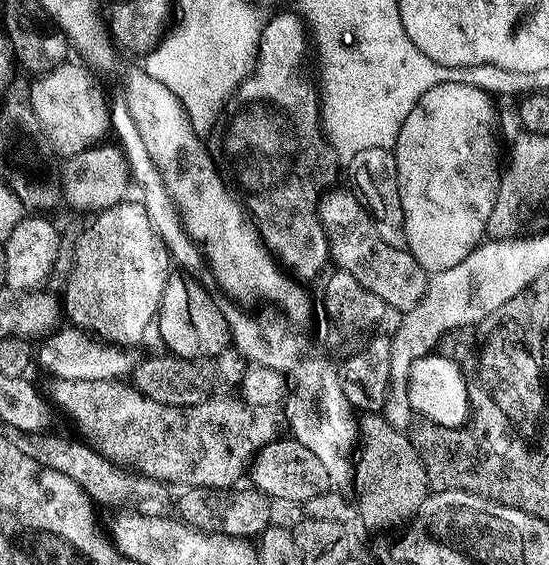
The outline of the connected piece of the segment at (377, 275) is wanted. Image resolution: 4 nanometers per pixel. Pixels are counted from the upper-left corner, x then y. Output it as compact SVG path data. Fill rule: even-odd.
M335 188L325 194L319 208L332 263L355 276L363 288L383 299L388 309L409 313L425 298L430 279L428 271L408 249L395 249L384 243L356 193L341 189Z

